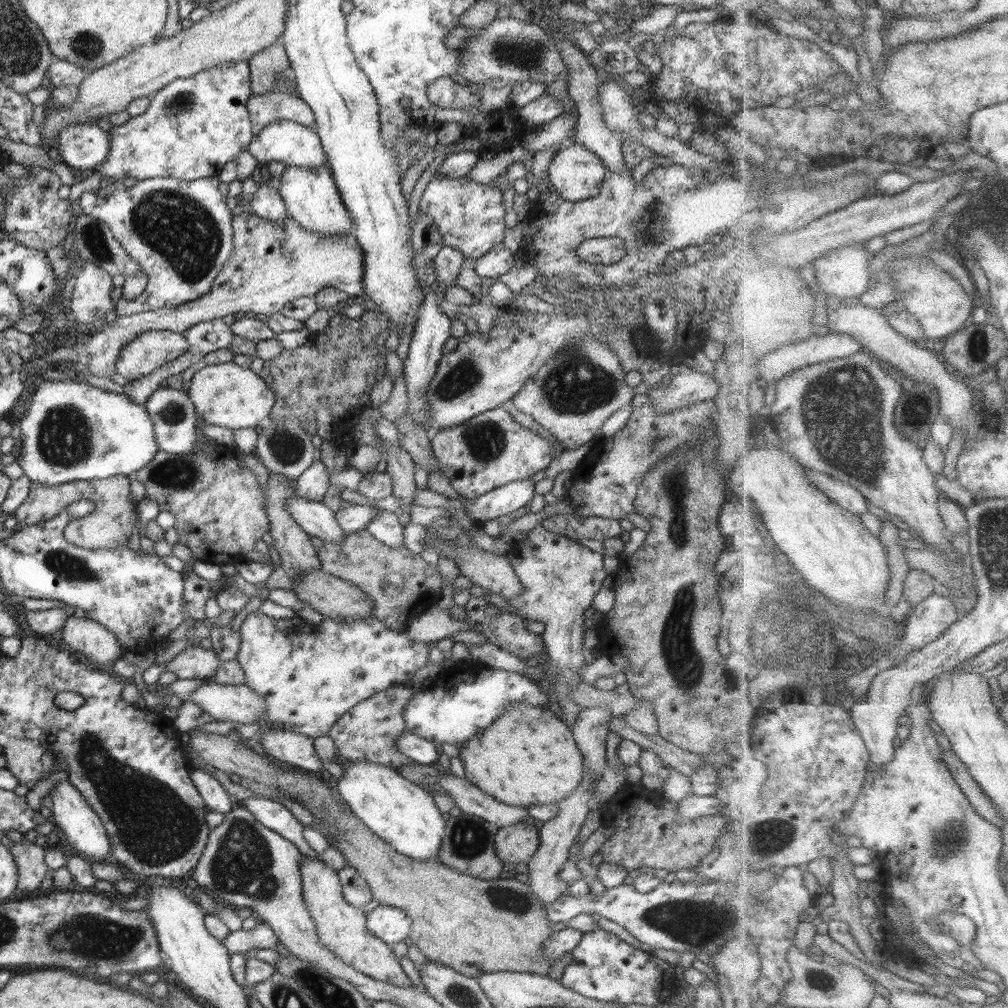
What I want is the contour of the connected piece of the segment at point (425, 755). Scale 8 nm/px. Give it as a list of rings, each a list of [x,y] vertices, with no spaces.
[[[409,731],[396,737],[394,746],[411,760],[423,765],[436,765],[440,755],[438,744],[424,740]]]

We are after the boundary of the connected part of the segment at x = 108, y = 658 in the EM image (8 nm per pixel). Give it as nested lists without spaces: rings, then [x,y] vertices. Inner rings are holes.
[[[81,615],[66,618],[62,628],[62,644],[98,666],[114,665],[121,658],[122,648],[116,636],[102,624]]]

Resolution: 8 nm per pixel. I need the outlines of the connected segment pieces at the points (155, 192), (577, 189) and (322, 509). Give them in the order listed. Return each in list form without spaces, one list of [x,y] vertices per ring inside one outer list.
[[[215,176],[192,181],[150,178],[138,181],[132,188],[125,188],[122,182],[105,182],[99,190],[86,192],[77,199],[76,208],[108,225],[115,240],[134,261],[140,263],[142,271],[148,275],[146,288],[138,298],[115,301],[117,316],[174,308],[196,300],[210,290],[213,280],[234,254],[233,213],[227,207],[225,197],[219,190],[219,180]]]
[[[575,143],[563,145],[549,165],[551,189],[572,202],[598,195],[607,172],[596,154]]]
[[[289,479],[293,482],[293,494],[287,496],[287,509],[291,512],[291,515],[295,518],[295,521],[311,536],[316,536],[324,542],[333,542],[334,544],[340,545],[344,542],[345,532],[337,521],[335,512],[332,511],[328,506],[324,505],[322,501],[306,500],[295,492],[294,480]]]

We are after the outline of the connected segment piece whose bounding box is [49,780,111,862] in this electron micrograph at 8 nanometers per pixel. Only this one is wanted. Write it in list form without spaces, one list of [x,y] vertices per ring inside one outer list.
[[[67,780],[56,783],[56,786],[49,792],[52,797],[52,822],[66,837],[68,846],[84,856],[93,859],[95,862],[111,861],[111,844],[98,813],[88,804],[88,801],[77,791],[77,788]]]

